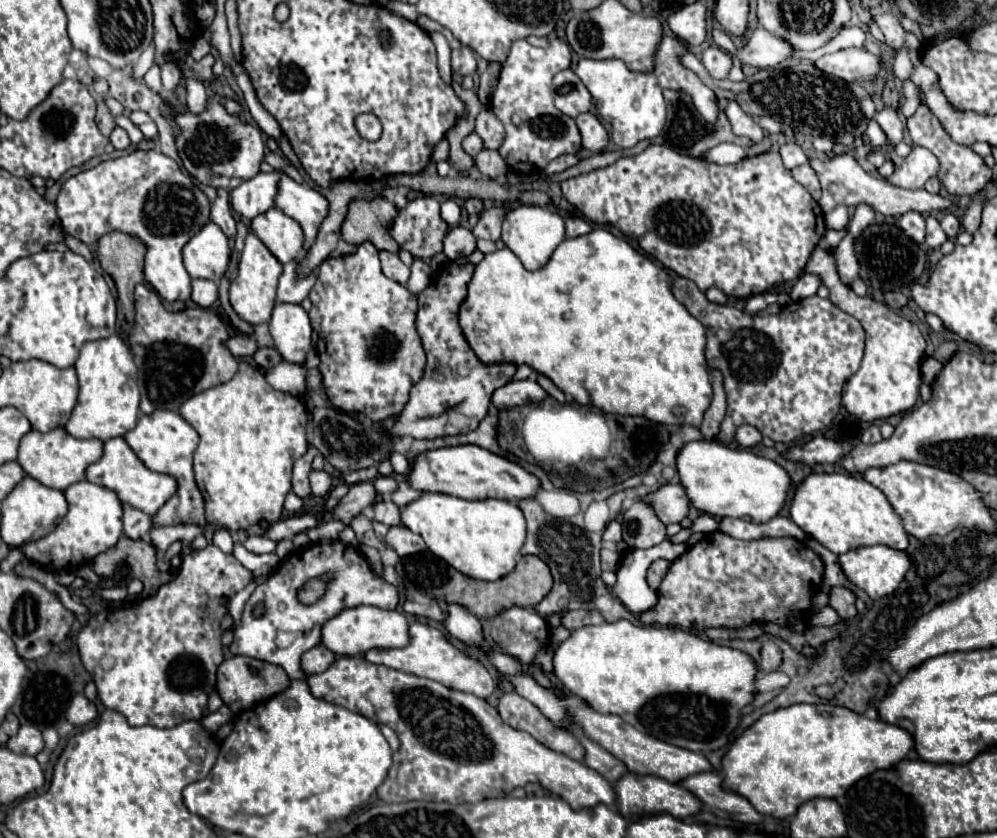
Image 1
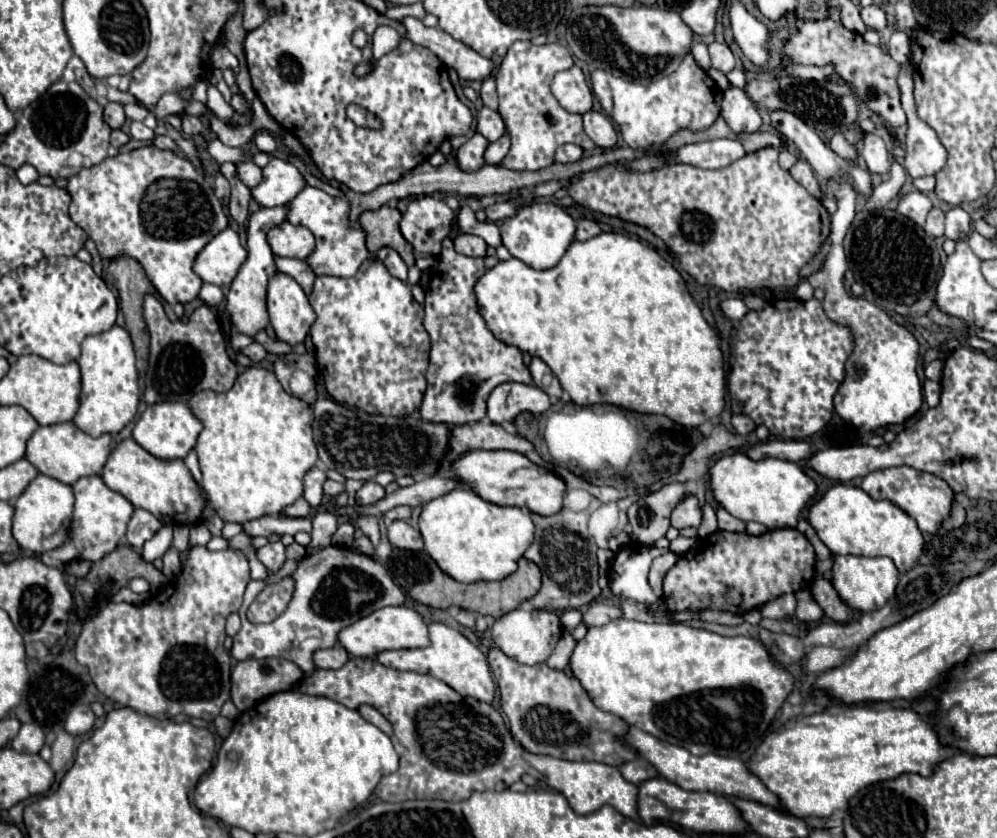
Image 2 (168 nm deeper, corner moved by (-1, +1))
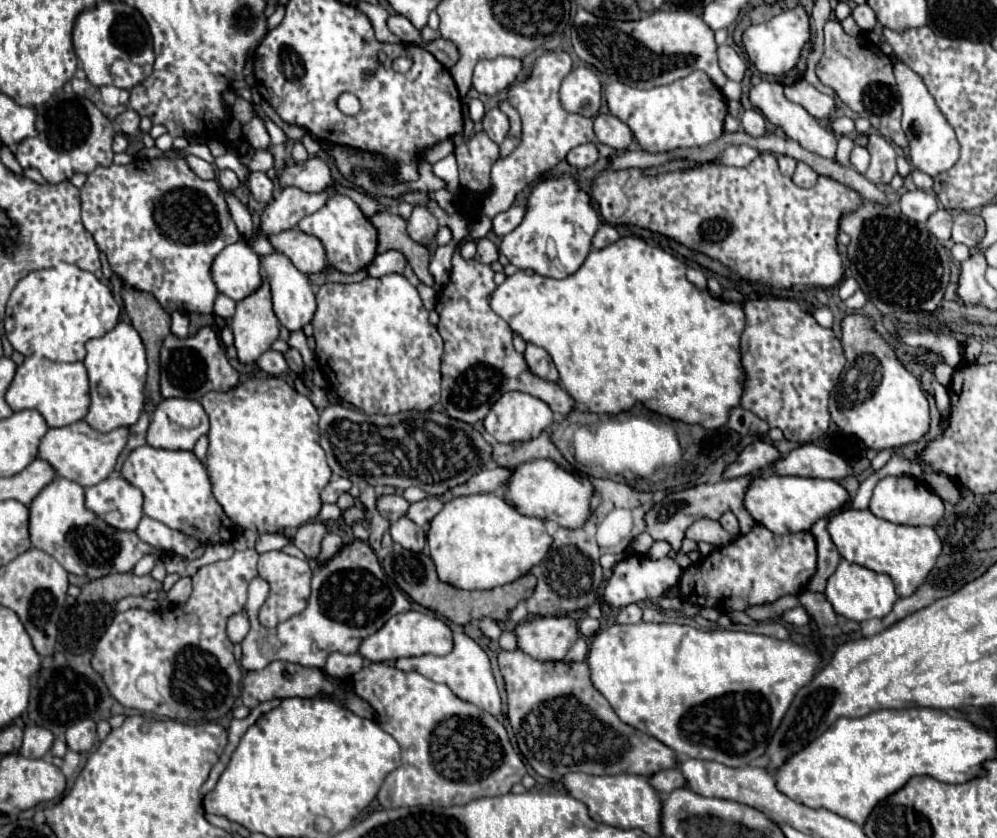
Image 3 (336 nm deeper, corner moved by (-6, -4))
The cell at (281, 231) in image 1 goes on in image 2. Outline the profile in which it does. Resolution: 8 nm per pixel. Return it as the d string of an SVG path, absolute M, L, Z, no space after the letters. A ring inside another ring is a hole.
M284 220L280 226L268 230L268 244L280 258L304 260L314 250L314 236L304 226L292 226Z

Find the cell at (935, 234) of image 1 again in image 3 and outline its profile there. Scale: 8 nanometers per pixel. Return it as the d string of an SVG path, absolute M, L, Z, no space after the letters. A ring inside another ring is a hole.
M939 207L929 219L927 219L927 227L929 231L939 239L939 241L947 241L951 237L951 227L953 227L953 217L947 209Z

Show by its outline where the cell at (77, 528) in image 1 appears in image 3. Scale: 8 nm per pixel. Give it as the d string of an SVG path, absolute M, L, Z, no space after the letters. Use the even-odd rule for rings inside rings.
M107 477L87 487L85 497L87 507L115 529L135 531L143 517L143 493L123 477Z

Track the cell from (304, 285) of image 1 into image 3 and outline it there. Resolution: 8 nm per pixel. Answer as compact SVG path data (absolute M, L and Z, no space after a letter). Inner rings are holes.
M335 195L329 199L327 207L319 209L313 215L307 215L301 219L299 229L315 235L323 245L327 245L327 261L331 267L343 271L343 273L355 273L365 269L377 249L377 231L369 223L369 219L363 215L363 211L357 207L355 201L351 201L347 195Z

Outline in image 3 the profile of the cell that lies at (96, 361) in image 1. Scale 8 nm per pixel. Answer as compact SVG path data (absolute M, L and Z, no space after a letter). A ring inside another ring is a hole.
M119 321L117 327L105 333L99 339L91 339L87 345L85 367L89 373L91 385L91 407L85 421L101 431L109 433L117 427L131 427L145 405L145 377L147 377L147 361L145 361L145 347L141 343L139 333L133 329L131 323Z

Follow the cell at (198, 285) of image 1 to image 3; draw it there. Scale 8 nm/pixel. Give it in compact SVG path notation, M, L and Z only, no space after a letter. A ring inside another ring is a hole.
M219 293L217 299L215 299L215 315L229 319L229 317L233 317L233 311L235 311L235 301L229 299L227 295Z

